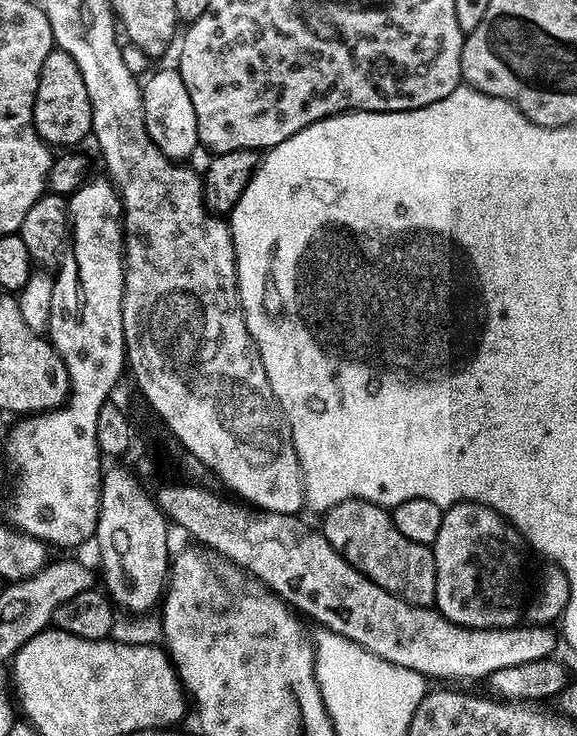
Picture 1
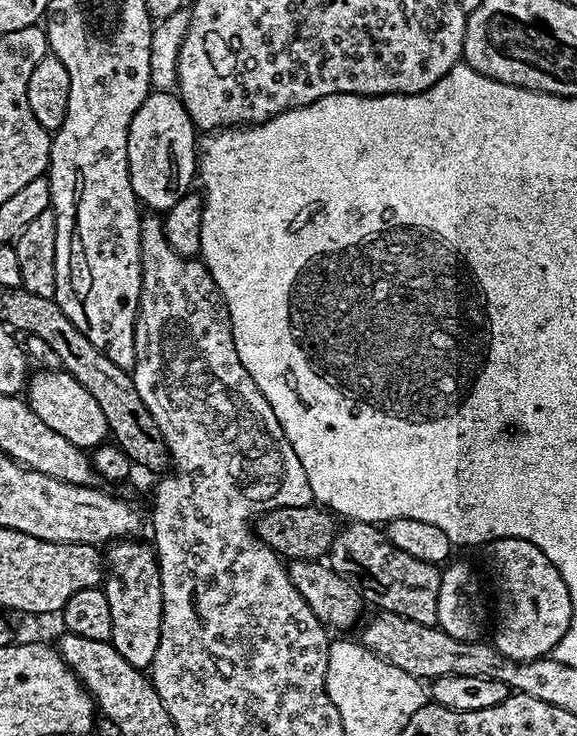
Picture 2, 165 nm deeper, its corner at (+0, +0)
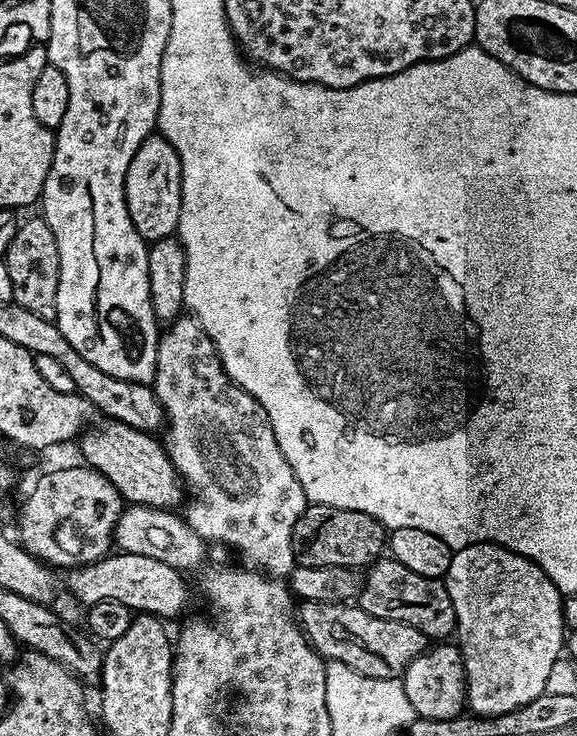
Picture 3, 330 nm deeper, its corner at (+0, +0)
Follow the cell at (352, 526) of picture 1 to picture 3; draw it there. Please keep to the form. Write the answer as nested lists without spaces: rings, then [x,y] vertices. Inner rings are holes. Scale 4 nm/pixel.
[[[391,558],[375,560],[363,573],[358,606],[366,614],[374,614],[374,618],[406,622],[406,626],[414,626],[414,630],[418,630],[432,642],[443,641],[456,632],[454,602],[450,602],[448,587],[443,579],[422,578],[422,574],[406,570],[402,562]]]

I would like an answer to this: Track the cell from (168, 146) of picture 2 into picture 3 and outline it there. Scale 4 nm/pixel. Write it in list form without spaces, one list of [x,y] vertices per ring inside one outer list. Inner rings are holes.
[[[153,134],[138,146],[134,158],[130,158],[130,170],[126,170],[124,193],[128,213],[146,242],[161,240],[179,229],[182,214],[182,166],[181,157],[171,142],[159,134]]]

